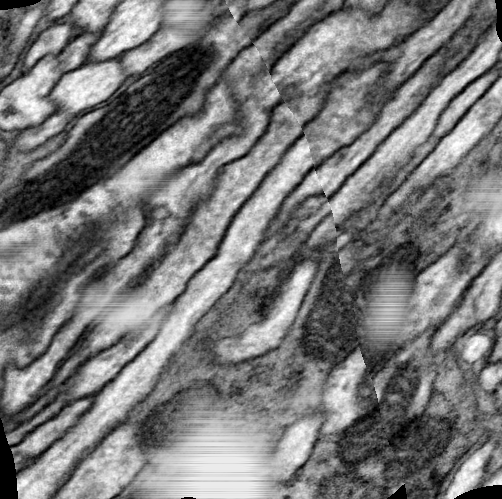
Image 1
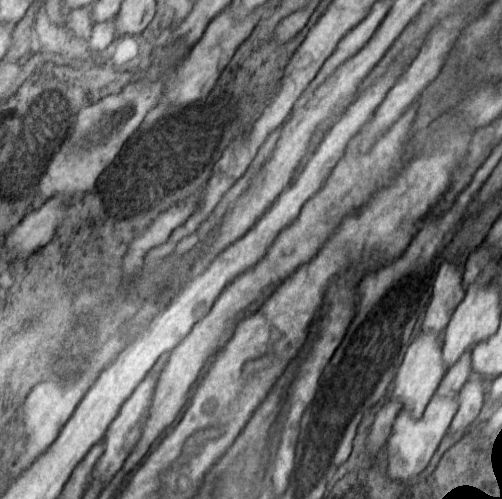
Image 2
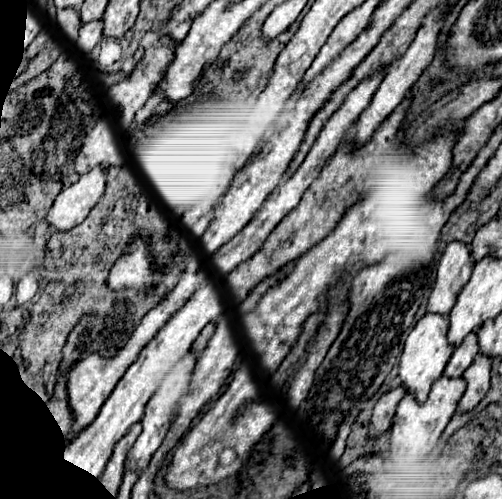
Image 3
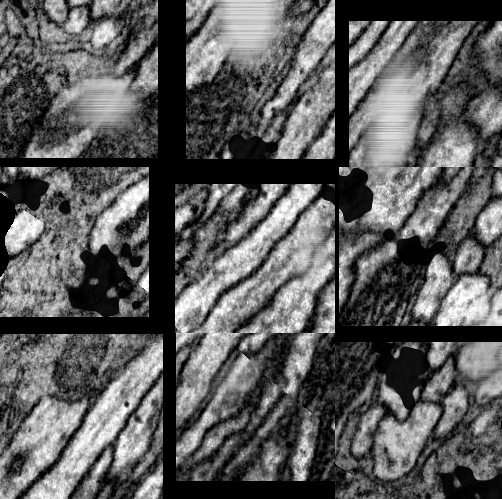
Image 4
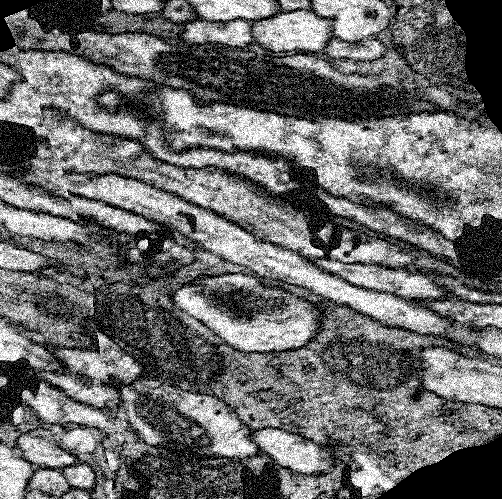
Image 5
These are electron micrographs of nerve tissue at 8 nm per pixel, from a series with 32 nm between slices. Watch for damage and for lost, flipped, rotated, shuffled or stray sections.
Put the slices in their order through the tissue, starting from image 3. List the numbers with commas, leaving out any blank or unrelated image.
3, 2, 4, 1, 5

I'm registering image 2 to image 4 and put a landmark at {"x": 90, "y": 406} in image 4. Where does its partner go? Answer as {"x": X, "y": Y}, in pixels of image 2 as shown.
{"x": 83, "y": 396}

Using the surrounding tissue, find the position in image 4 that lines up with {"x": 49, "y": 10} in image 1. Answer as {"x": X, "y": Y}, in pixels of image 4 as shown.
{"x": 482, "y": 407}

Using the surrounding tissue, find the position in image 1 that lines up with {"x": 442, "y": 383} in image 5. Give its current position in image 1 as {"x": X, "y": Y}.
{"x": 124, "y": 469}

